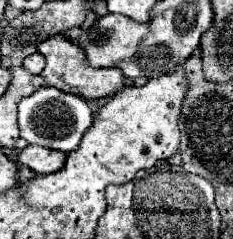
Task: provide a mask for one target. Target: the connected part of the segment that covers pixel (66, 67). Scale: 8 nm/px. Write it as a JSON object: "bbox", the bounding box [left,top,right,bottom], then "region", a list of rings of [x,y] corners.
{"bbox":[37,35,125,99],"region":[[[51,35],[43,43],[39,43],[37,49],[47,59],[47,65],[41,73],[45,77],[45,85],[57,87],[65,93],[73,93],[73,95],[79,95],[85,99],[111,97],[125,87],[125,75],[121,69],[89,69],[85,53],[81,49],[77,49],[75,43],[71,39],[67,39],[65,35]]]}

